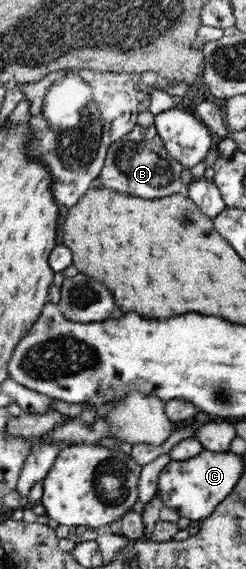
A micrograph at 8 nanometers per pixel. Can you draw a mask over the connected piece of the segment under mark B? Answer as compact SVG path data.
M154 125L136 126L108 147L100 176L103 187L132 197L156 200L182 191L182 171L184 166L168 153Z

